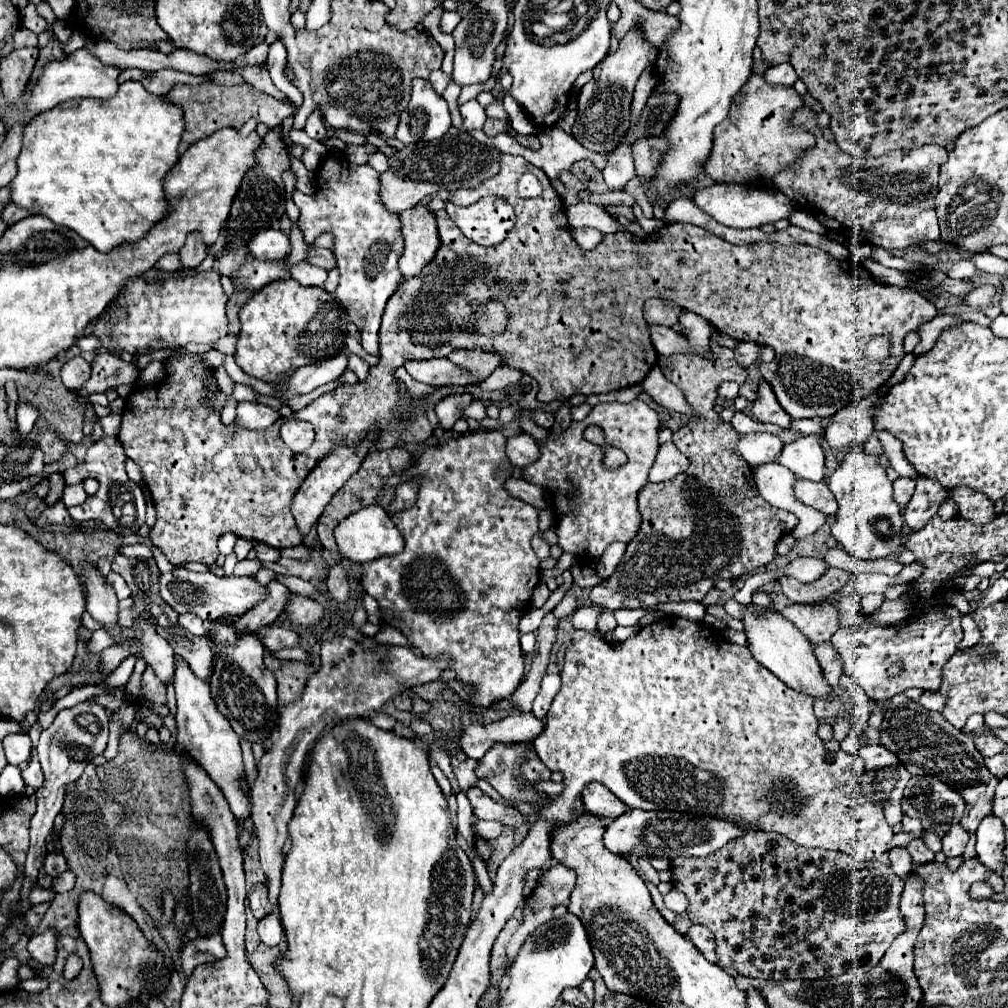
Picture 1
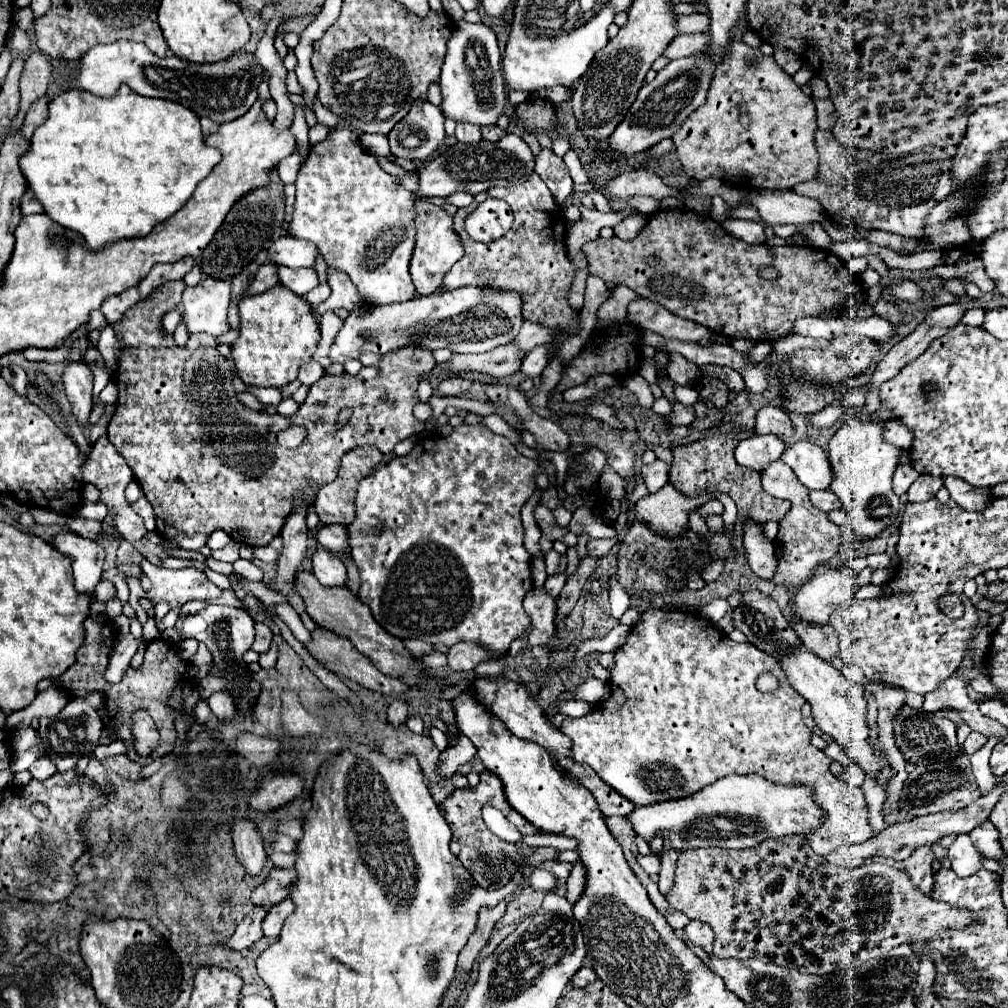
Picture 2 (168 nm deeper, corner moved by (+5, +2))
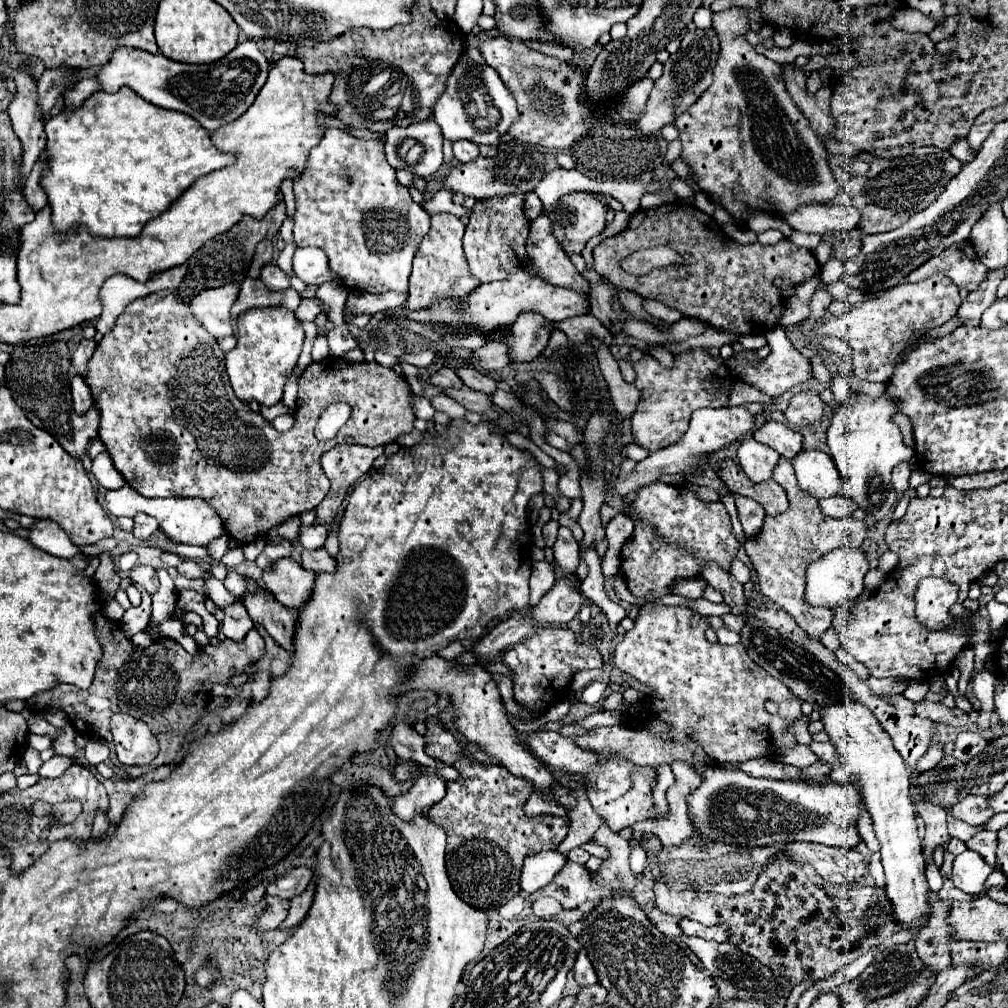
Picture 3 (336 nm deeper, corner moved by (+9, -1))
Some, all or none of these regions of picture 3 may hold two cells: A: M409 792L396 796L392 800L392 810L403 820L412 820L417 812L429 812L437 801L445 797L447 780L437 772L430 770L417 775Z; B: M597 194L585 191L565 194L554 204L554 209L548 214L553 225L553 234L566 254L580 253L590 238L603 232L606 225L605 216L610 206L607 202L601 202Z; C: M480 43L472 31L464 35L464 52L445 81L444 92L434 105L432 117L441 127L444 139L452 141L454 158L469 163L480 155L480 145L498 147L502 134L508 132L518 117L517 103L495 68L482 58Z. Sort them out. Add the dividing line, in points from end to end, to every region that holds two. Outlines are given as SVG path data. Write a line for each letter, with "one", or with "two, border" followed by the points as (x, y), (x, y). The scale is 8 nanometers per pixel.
A: one
B: one
C: two, border (452, 141), (463, 138), (479, 145)

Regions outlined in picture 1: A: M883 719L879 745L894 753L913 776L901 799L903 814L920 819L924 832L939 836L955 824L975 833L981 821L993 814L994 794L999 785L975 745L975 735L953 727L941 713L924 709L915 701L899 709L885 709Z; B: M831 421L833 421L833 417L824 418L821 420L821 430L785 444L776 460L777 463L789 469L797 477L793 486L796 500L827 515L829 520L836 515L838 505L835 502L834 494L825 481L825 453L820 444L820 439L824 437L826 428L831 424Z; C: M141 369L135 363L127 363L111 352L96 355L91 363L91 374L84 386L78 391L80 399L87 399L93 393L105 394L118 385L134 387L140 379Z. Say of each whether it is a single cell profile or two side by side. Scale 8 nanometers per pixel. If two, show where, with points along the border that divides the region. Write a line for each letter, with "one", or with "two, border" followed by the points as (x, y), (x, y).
A: two, border (913, 776), (921, 774), (936, 777), (957, 792), (965, 803), (959, 823)
B: two, border (797, 478), (807, 478), (814, 481), (824, 480)
C: one

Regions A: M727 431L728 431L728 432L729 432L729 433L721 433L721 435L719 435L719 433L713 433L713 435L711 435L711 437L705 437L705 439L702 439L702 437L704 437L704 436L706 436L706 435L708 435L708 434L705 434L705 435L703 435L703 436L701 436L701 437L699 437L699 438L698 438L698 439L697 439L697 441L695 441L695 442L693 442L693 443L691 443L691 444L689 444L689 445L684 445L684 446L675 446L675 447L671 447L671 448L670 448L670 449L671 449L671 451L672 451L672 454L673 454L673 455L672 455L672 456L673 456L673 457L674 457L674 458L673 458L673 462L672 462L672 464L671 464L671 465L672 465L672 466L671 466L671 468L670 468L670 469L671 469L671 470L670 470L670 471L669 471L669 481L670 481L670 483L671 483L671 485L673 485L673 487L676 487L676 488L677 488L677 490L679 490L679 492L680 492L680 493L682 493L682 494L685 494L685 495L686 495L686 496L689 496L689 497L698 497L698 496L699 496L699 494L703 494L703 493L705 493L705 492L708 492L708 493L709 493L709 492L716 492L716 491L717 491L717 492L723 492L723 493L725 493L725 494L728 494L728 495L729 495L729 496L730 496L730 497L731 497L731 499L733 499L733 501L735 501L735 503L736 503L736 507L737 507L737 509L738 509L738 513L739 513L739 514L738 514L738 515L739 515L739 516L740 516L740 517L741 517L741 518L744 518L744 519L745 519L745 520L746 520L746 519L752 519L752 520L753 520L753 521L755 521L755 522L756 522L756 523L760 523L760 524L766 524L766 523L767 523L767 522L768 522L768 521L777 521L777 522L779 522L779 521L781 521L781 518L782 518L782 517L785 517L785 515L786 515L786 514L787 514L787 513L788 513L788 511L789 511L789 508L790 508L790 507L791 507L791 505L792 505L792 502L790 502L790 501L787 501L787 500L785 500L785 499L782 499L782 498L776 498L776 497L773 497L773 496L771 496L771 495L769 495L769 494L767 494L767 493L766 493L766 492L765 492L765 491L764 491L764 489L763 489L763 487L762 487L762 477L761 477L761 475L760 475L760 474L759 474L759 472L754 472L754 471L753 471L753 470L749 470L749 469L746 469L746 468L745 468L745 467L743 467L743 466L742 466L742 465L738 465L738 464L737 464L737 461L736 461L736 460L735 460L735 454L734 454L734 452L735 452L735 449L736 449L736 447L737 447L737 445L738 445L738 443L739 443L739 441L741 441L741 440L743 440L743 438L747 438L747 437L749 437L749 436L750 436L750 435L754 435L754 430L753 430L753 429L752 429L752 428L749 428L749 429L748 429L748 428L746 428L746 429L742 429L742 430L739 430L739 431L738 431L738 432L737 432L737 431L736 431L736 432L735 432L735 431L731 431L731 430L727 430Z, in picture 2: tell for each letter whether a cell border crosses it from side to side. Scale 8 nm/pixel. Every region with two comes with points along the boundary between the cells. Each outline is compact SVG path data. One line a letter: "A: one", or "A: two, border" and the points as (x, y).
A: one

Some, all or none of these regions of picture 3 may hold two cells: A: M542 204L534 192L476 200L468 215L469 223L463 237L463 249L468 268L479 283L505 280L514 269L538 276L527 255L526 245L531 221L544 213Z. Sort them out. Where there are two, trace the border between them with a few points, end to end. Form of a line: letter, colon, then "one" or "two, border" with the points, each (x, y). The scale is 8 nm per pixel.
A: two, border (524, 194), (522, 210), (531, 220)

